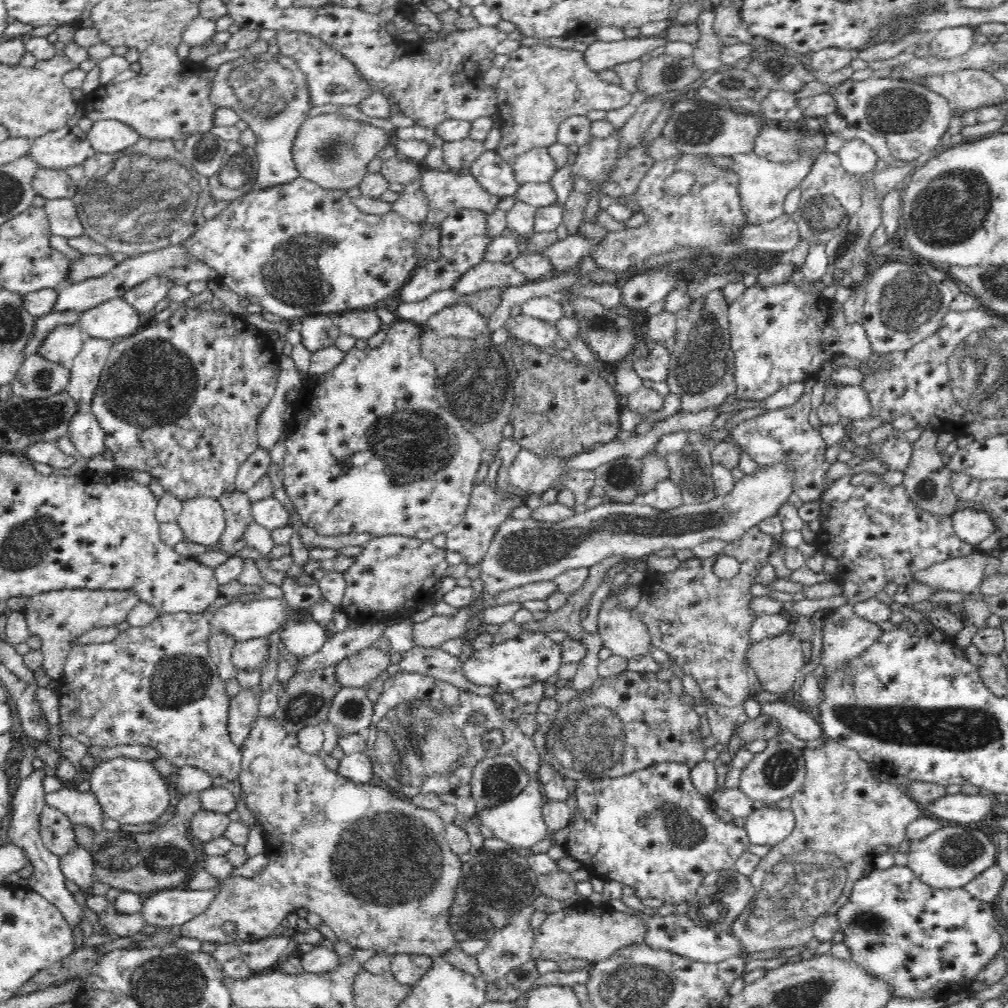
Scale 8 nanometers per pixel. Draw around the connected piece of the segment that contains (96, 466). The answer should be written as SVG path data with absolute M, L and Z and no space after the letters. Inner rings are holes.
M80 409L72 417L68 428L67 435L77 452L76 458L82 457L89 466L88 470L94 470L102 475L117 472L118 466L115 466L114 462L99 457L106 450L105 432L90 410Z

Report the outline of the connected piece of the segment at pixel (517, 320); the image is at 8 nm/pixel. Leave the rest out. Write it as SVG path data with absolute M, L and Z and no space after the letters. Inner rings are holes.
M524 314L510 316L505 329L516 340L524 344L548 350L558 339L556 324L548 323Z

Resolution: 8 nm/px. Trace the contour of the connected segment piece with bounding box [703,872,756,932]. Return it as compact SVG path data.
M735 873L736 876L736 890L734 892L722 892L720 894L720 902L726 906L726 916L718 922L710 922L710 926L703 926L704 928L714 928L718 932L722 930L729 930L729 926L732 924L732 921L738 916L741 912L752 903L752 900L756 894L756 890L749 879L749 876L744 874Z

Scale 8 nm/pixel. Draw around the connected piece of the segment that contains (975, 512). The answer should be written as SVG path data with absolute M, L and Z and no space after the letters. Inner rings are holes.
M966 507L954 511L952 523L956 536L976 548L994 530L990 516L980 507Z

